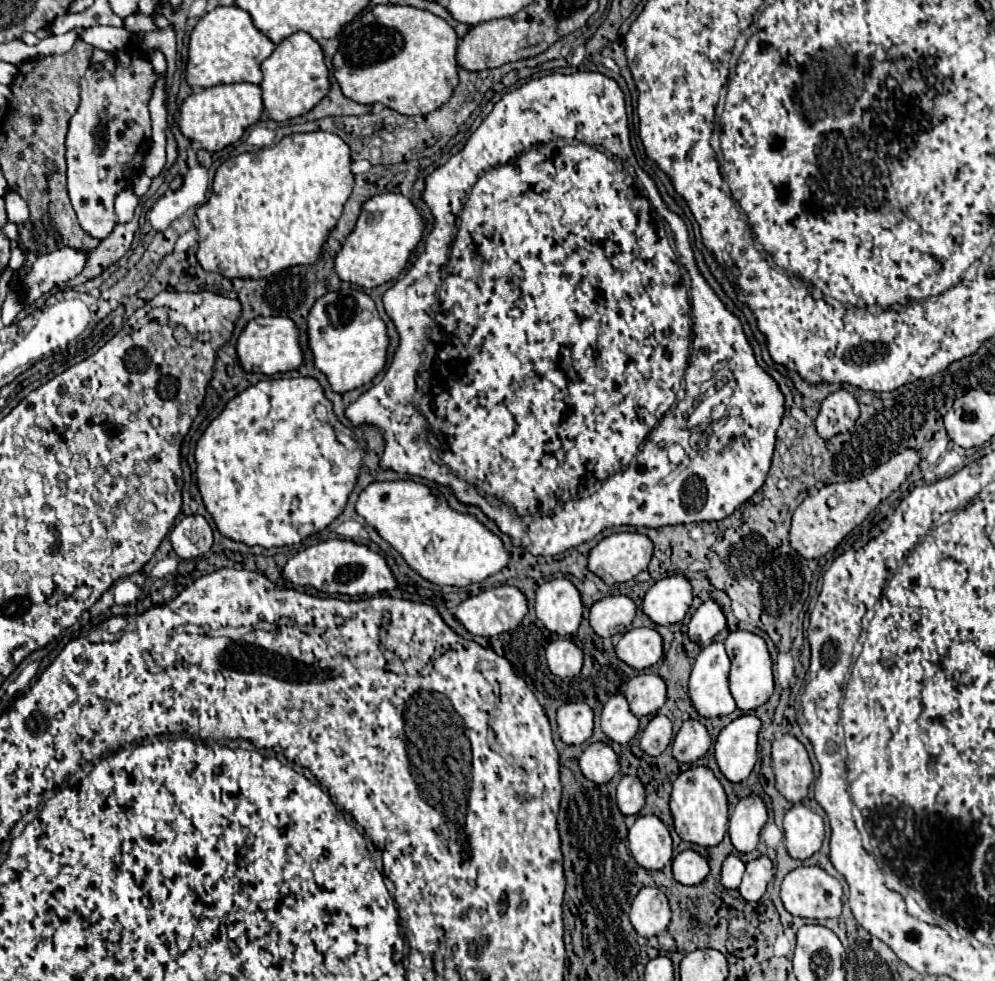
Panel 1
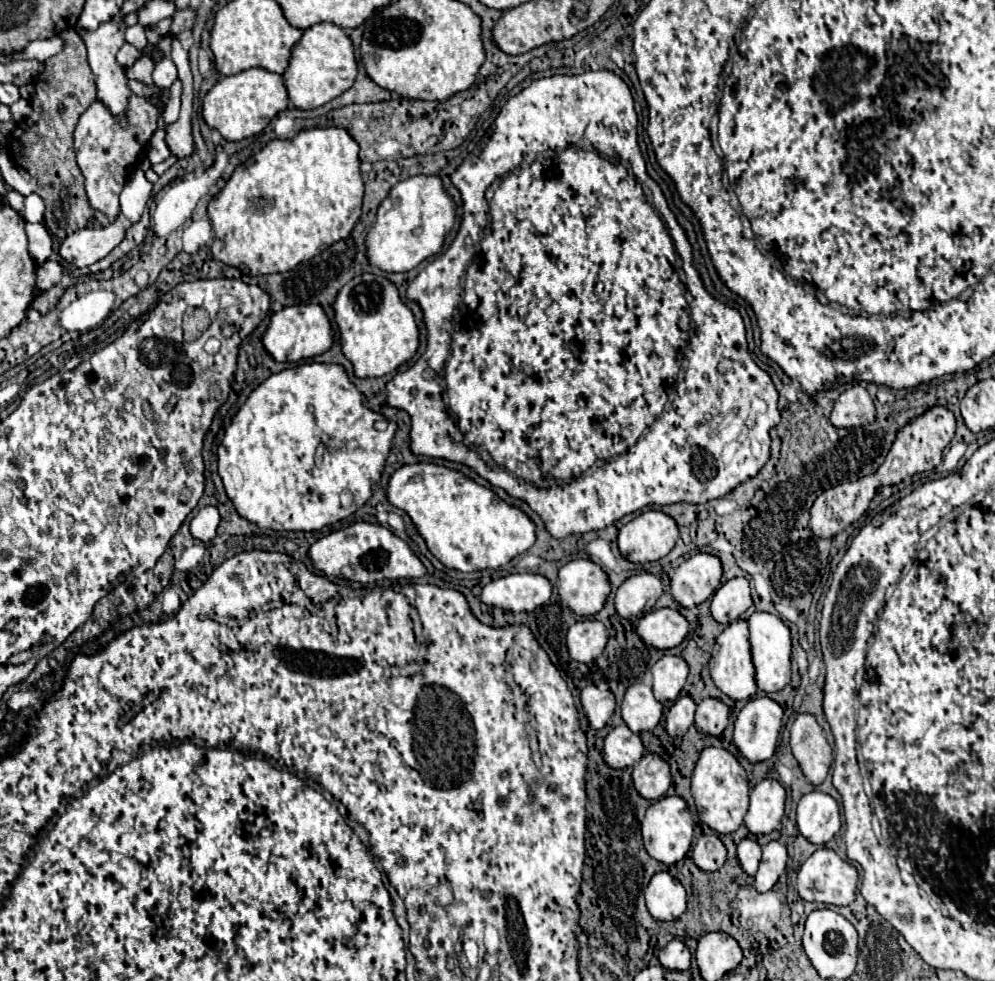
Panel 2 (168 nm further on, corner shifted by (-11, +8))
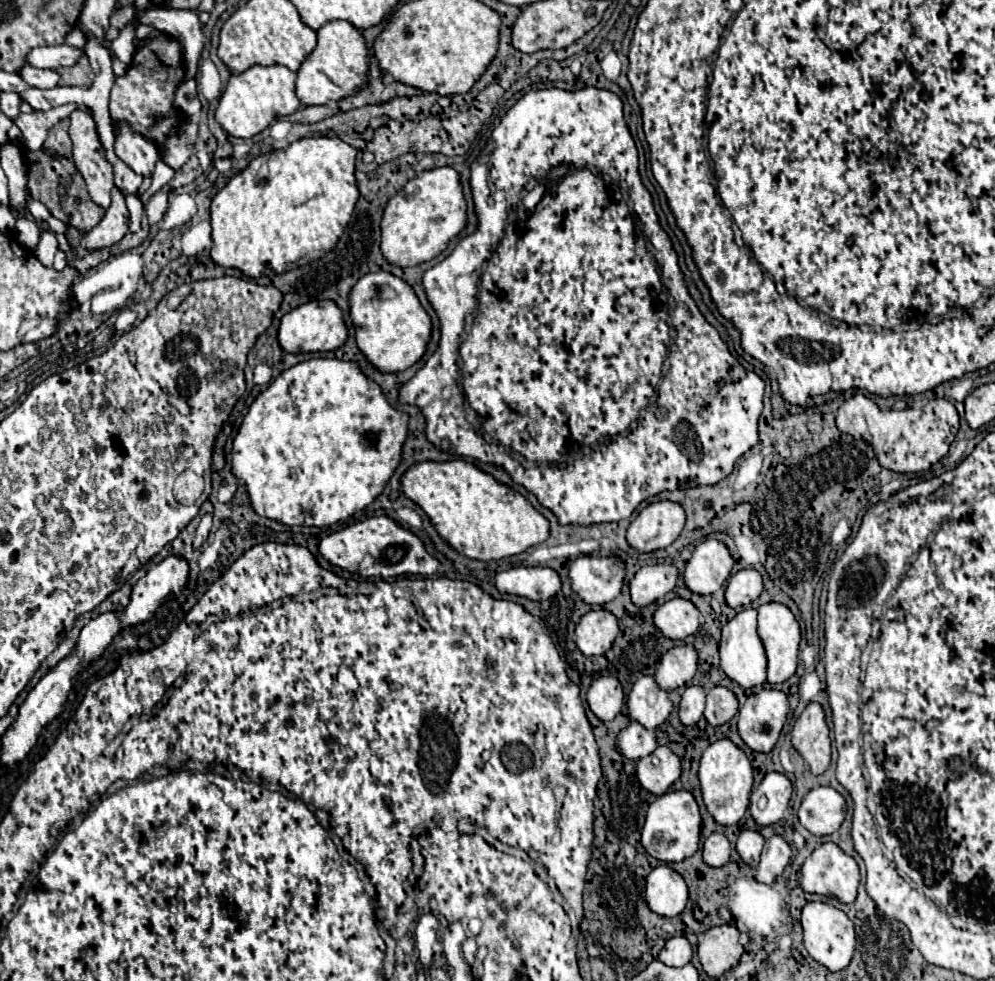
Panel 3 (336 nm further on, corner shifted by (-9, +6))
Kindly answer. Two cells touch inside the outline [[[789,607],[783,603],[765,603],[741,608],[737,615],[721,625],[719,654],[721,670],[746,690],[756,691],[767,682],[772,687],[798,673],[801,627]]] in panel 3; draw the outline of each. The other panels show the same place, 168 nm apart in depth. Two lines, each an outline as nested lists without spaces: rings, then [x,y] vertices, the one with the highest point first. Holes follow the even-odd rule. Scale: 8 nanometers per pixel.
[[[765,603],[758,608],[758,634],[766,651],[768,662],[767,683],[772,687],[787,681],[793,674],[798,673],[797,663],[800,665],[800,644],[802,640],[801,627],[794,613],[783,603]]]
[[[755,605],[741,608],[737,615],[721,625],[719,654],[721,670],[727,677],[746,690],[756,691],[765,686],[768,662],[766,651],[758,634],[758,608]]]

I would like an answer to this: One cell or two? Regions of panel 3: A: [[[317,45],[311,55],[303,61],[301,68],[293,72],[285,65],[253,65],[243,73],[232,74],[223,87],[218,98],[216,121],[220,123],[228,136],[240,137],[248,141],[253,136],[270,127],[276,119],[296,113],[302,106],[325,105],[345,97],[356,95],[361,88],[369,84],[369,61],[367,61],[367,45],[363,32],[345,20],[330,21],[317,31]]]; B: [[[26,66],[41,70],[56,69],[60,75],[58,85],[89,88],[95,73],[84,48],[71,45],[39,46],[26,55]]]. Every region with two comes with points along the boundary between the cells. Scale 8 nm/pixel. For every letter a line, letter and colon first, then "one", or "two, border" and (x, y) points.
A: two, border (296, 72), (295, 93), (302, 105)
B: two, border (84, 54), (72, 65), (63, 65), (56, 69)

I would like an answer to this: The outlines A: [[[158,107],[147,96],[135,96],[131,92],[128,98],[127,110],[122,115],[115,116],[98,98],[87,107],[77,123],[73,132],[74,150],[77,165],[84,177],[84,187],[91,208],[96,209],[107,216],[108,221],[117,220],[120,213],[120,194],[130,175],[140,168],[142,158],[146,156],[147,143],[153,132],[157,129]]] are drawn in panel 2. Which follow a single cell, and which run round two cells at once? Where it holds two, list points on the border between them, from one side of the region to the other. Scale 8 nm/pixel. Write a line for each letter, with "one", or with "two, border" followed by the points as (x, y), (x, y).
A: one

